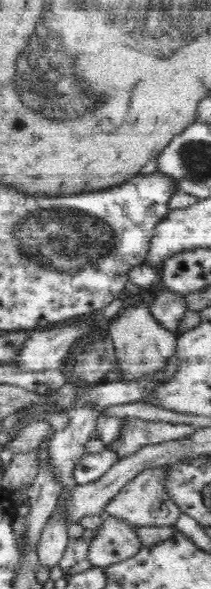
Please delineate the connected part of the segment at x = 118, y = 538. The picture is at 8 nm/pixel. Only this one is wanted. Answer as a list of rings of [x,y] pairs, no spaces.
[[[104,514],[105,522],[89,542],[87,559],[100,568],[131,559],[144,547],[134,525],[116,515]]]

